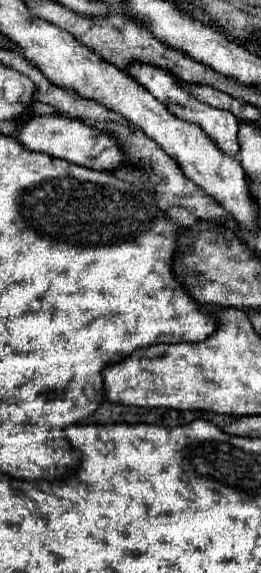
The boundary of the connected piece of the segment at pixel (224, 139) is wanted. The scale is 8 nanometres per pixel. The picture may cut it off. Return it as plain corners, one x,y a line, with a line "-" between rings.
133,64
133,66
127,66
127,72
129,72
133,78
137,78
137,82
139,82
141,86
145,86
159,102
163,102
171,114
175,114
177,118
181,118
181,120
185,120
185,122
197,124
225,154
229,154
229,156
233,156
233,158
239,156
239,138
237,138
237,134
239,134
239,122
233,118
233,114
229,114
227,110
211,108
209,104
203,104
203,102
199,102
199,100
193,100
193,96
185,94
185,92
177,86
177,82
173,80
173,76
171,76
167,70
163,70
163,68
145,66
145,64

